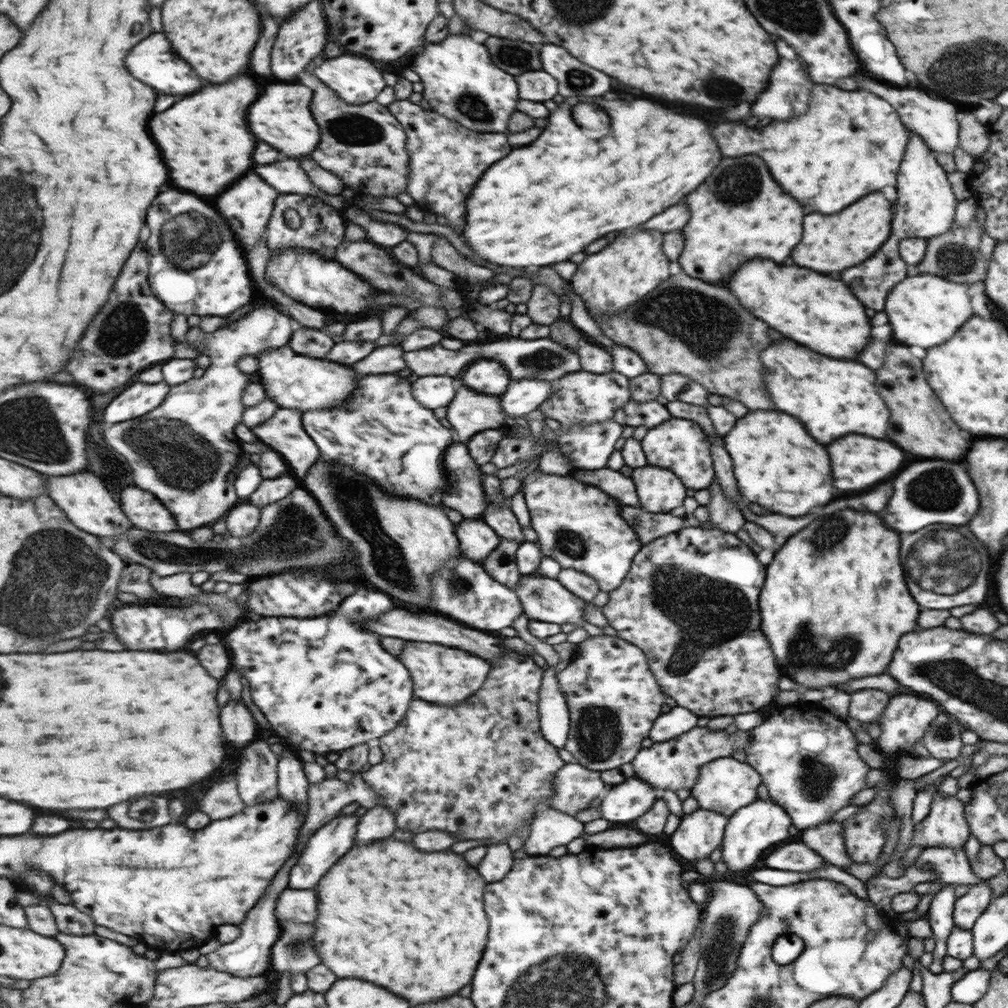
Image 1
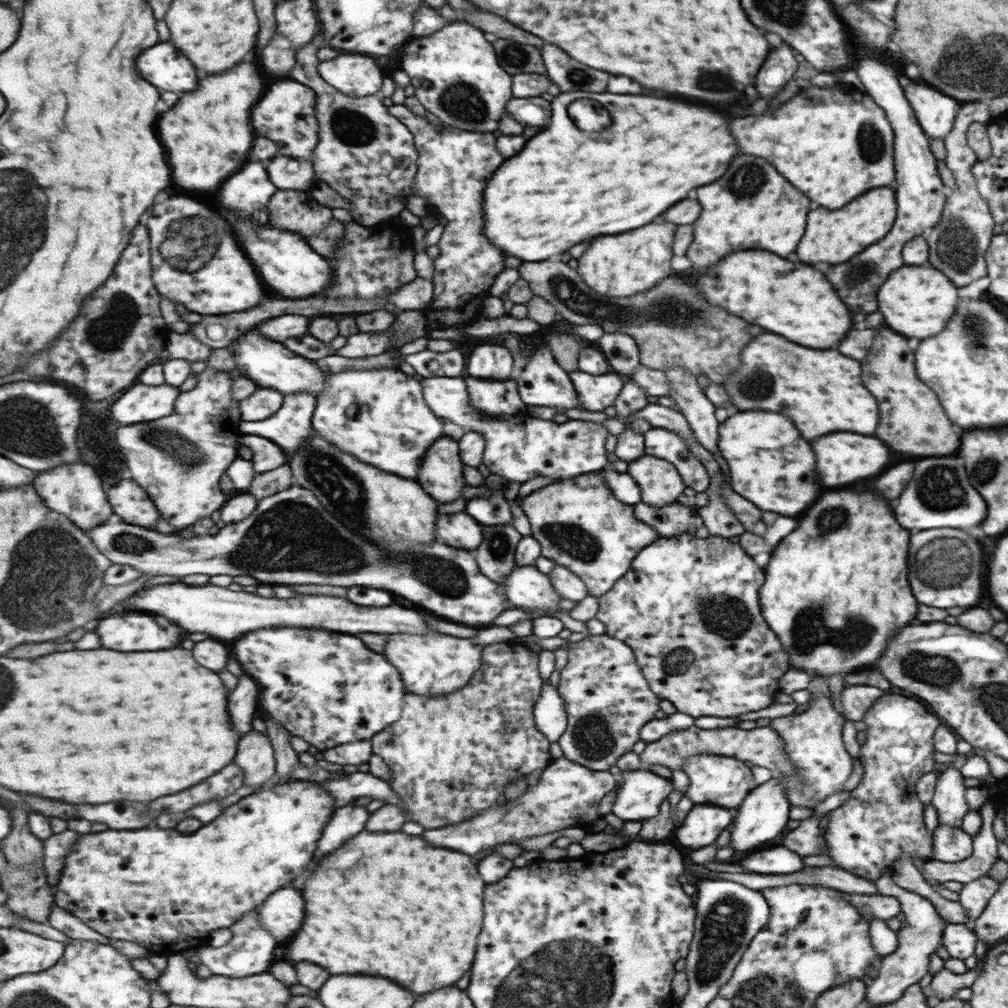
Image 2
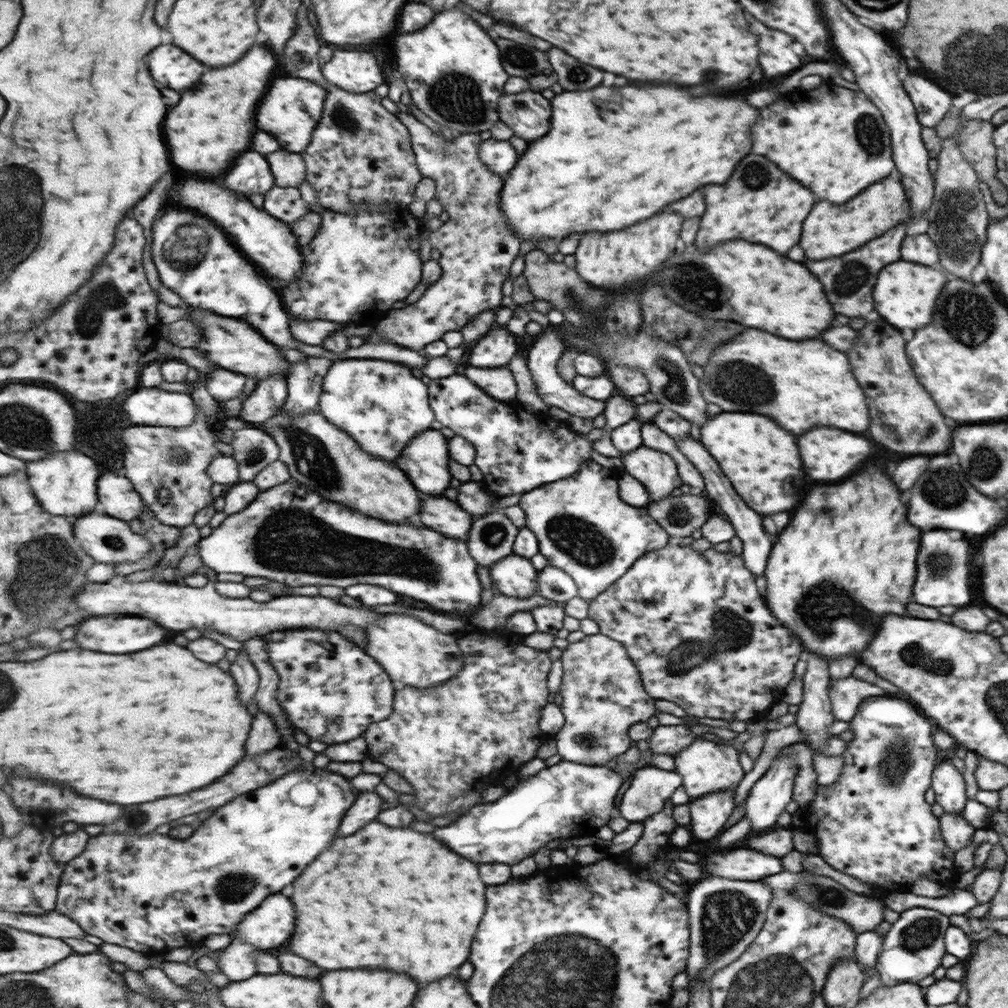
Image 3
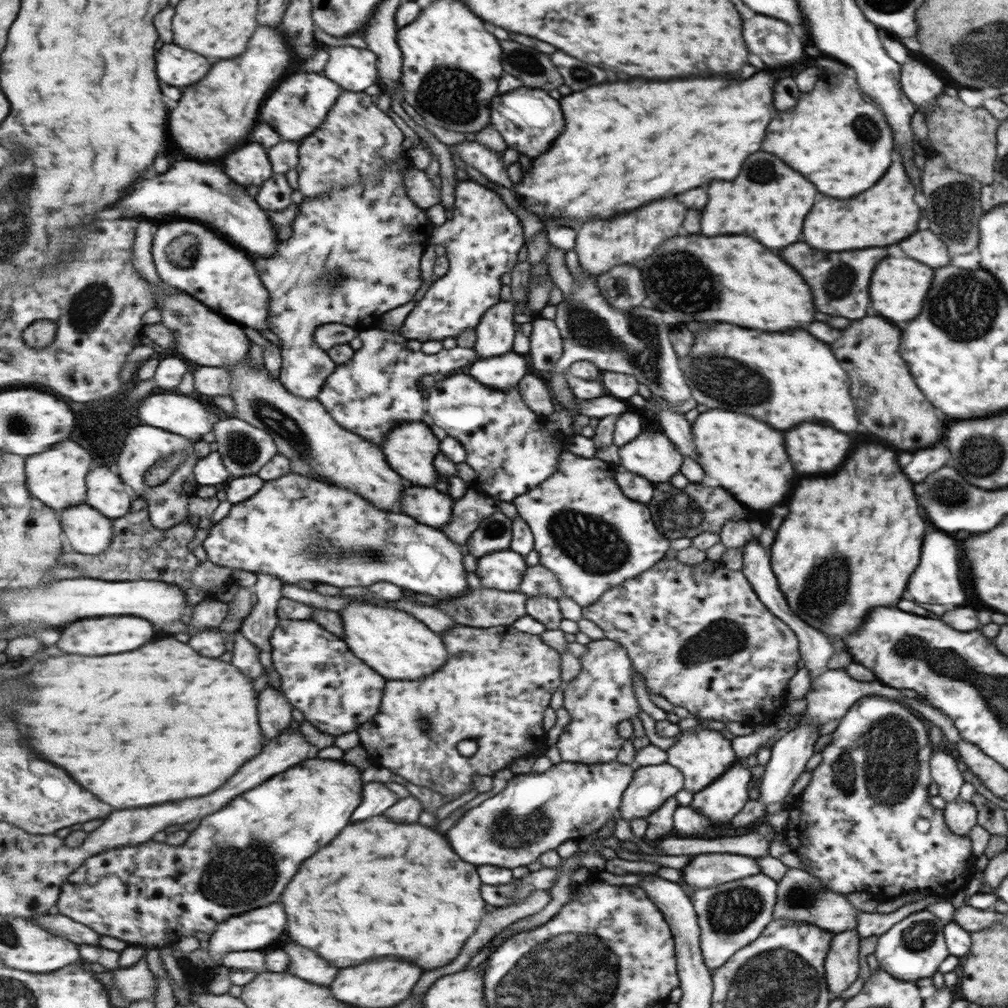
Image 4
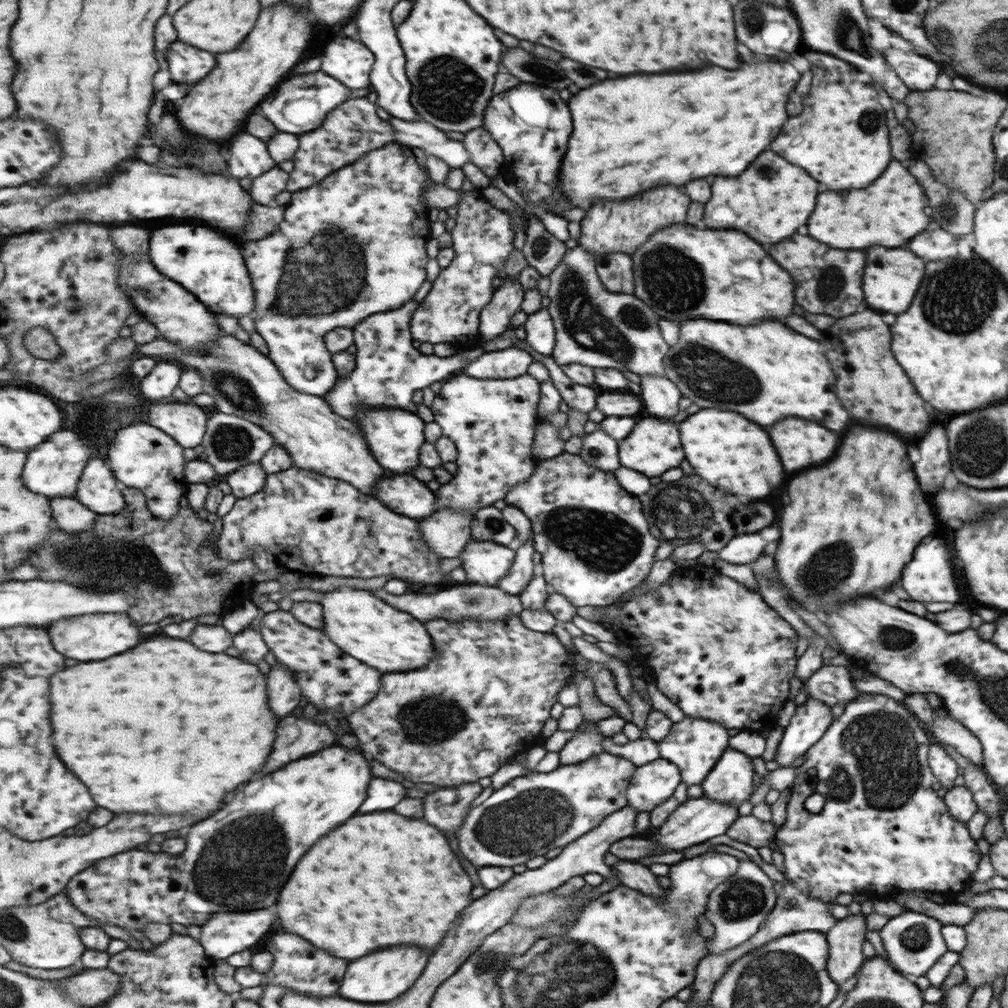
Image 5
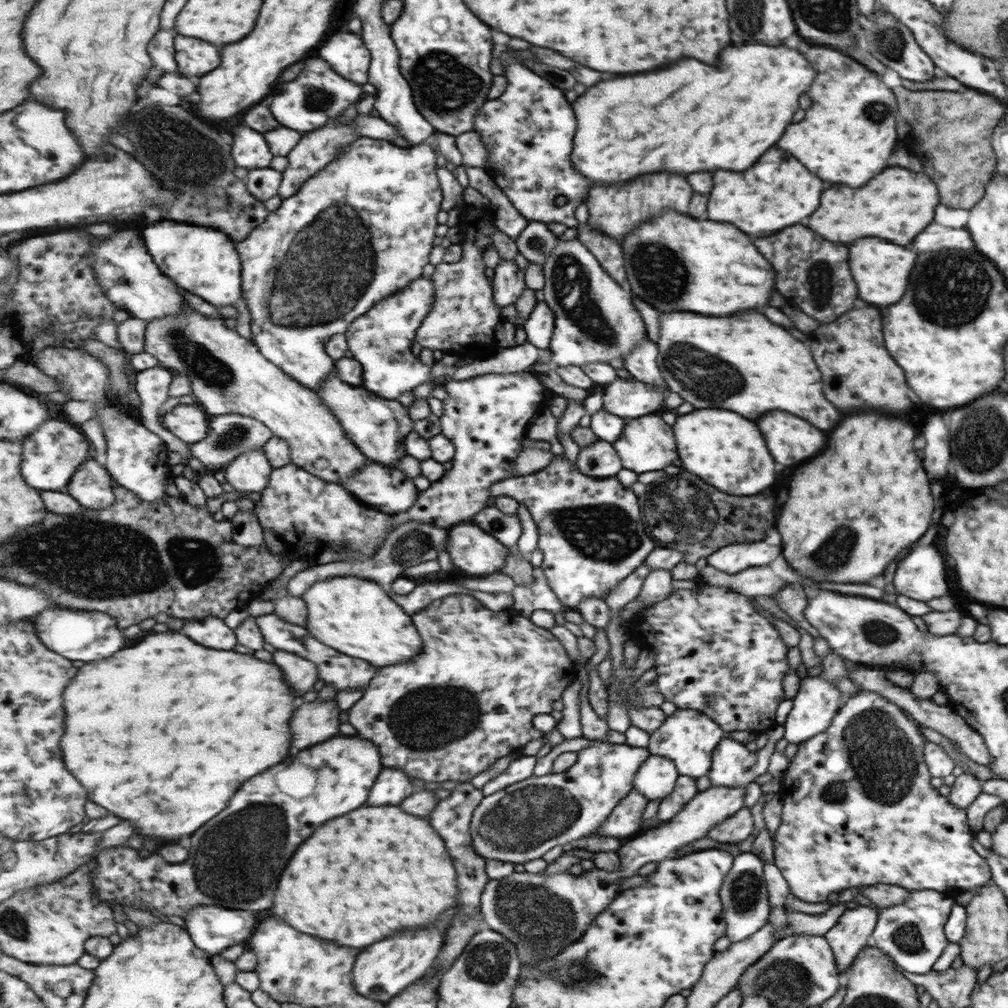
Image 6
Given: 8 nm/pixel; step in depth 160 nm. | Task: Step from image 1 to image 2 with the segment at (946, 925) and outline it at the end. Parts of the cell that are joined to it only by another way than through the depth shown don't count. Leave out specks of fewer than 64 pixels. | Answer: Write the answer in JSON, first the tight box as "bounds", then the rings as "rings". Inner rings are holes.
{"bounds":[925,966,980,1000],"rings":[[[978,966],[971,970],[957,973],[941,968],[932,975],[931,981],[925,989],[927,992],[932,992],[937,998],[941,998],[941,1000],[950,999],[958,988],[963,988],[964,986],[970,988],[979,971],[980,968]]]}

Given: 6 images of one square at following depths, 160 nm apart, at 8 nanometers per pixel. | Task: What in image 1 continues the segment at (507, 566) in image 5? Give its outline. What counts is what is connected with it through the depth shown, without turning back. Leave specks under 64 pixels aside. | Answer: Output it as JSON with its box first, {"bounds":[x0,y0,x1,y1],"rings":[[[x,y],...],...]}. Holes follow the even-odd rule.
{"bounds":[514,574,587,627],"rings":[[[541,574],[522,575],[514,588],[529,620],[581,627],[585,620],[587,601],[577,597],[564,583]]]}

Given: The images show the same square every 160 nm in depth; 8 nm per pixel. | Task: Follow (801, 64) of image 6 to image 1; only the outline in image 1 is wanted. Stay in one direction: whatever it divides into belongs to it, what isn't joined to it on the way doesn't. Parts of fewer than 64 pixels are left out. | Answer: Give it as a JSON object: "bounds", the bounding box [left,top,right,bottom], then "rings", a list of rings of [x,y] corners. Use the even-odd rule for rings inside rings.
{"bounds":[465,96,721,266],"rings":[[[573,96],[559,104],[549,116],[545,132],[529,146],[513,150],[481,178],[481,186],[469,198],[469,226],[465,228],[467,244],[477,256],[499,266],[549,266],[569,260],[573,254],[583,252],[589,242],[609,234],[643,224],[651,216],[663,212],[689,194],[703,182],[721,160],[709,126],[691,116],[675,114],[661,104],[649,100],[605,100],[601,96]],[[581,102],[593,102],[605,110],[611,128],[597,132],[583,132],[571,116],[573,108]]]}

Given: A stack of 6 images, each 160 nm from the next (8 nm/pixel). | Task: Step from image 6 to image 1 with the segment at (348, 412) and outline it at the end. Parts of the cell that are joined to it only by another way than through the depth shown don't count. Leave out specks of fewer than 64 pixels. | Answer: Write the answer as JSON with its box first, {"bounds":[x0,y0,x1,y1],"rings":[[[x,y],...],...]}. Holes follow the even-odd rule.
{"bounds":[443,443,490,519],"rings":[[[453,443],[452,448],[445,452],[445,468],[447,468],[447,478],[450,482],[451,492],[444,494],[443,500],[447,509],[457,510],[463,518],[481,519],[484,517],[485,509],[490,504],[489,498],[484,489],[480,465],[475,463],[475,459],[465,443]]]}

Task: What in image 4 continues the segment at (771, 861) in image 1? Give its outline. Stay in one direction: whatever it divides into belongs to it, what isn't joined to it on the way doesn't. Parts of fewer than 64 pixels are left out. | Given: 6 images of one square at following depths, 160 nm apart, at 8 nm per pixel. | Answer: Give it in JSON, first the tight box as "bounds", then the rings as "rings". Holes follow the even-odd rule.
{"bounds":[681,854,761,888],"rings":[[[699,854],[681,872],[689,886],[709,888],[761,873],[761,868],[753,858],[738,854]]]}

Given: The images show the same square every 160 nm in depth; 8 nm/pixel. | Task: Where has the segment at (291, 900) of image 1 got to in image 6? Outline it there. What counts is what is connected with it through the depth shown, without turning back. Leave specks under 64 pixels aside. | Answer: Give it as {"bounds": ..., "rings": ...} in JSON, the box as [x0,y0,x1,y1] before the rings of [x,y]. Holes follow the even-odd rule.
{"bounds":[183,906,257,956],"rings":[[[197,906],[183,919],[196,945],[213,956],[231,946],[247,945],[257,926],[253,912],[225,910],[221,906]]]}

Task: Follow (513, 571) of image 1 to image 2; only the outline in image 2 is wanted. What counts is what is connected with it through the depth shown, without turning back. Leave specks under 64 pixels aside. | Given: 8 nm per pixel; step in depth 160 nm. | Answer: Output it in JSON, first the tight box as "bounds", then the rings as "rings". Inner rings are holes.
{"bounds":[473,524,524,584],"rings":[[[512,524],[483,525],[483,542],[473,551],[480,569],[503,584],[516,564],[516,548],[524,537]]]}

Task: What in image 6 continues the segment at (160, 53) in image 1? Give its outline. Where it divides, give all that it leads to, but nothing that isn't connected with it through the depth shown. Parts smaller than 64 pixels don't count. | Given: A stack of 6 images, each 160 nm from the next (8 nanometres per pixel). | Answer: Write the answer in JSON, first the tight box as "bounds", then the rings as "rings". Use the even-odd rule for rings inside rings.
{"bounds":[176,35,221,76],"rings":[[[176,35],[177,62],[179,72],[191,76],[203,76],[215,70],[221,64],[221,52],[211,42],[203,42],[199,38],[187,38]]]}

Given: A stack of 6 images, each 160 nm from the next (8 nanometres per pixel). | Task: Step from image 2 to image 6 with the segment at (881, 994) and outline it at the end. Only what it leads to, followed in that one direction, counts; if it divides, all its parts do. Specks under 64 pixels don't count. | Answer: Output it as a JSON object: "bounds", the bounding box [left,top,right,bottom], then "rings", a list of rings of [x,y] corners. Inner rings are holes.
{"bounds":[873,890,954,974],"rings":[[[936,890],[909,891],[901,903],[878,910],[877,924],[873,930],[873,946],[888,955],[896,966],[911,974],[931,971],[933,962],[945,948],[944,925],[947,924],[954,899]]]}

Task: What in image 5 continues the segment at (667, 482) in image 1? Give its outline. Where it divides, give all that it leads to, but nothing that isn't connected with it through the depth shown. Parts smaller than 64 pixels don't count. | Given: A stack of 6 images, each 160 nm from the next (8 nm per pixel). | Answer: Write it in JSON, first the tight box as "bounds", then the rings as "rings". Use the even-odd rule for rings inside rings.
{"bounds":[617,417,683,478],"rings":[[[637,417],[636,423],[627,433],[627,436],[618,441],[617,449],[620,466],[633,469],[649,478],[660,476],[669,468],[677,468],[679,462],[683,460],[683,452],[681,452],[681,446],[679,446],[675,426],[665,422],[665,420],[659,420],[657,417]]]}

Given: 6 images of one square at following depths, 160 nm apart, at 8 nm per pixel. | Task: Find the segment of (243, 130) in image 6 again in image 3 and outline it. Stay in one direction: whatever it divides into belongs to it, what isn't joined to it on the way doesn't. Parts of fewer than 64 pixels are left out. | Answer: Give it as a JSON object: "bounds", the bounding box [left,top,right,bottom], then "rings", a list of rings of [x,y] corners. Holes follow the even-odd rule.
{"bounds":[225,152,276,198],"rings":[[[245,152],[241,158],[237,158],[233,170],[229,170],[225,184],[248,198],[251,194],[267,194],[276,185],[276,178],[266,155]]]}

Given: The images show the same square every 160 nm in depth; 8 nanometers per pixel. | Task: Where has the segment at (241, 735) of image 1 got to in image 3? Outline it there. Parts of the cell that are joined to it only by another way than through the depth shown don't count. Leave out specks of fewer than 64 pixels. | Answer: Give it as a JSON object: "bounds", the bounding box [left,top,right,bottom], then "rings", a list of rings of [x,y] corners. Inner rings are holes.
{"bounds":[209,628,259,702],"rings":[[[213,628],[209,630],[209,634],[211,634],[213,640],[221,642],[225,648],[233,648],[233,650],[239,651],[239,658],[231,666],[231,672],[237,678],[237,684],[241,686],[241,698],[245,698],[245,702],[251,702],[253,696],[259,690],[259,672],[257,672],[255,664],[250,659],[245,643],[233,640],[231,636],[225,636],[225,634],[221,634],[221,632],[213,630]]]}

